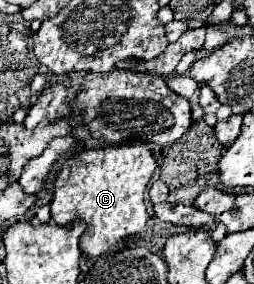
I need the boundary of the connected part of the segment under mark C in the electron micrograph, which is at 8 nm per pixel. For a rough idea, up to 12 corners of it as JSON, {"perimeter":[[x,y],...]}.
{"perimeter":[[146,145],[72,155],[52,221],[82,217],[86,257],[146,227]]}

